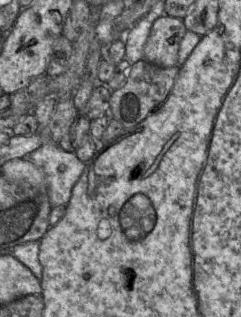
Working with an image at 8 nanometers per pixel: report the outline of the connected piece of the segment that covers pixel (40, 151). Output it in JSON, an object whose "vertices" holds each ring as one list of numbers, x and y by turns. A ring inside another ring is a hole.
{"vertices":[[58,144,42,145,24,158,28,158,45,173,51,209,66,206,73,187,84,172,85,163,75,152,67,152]]}

